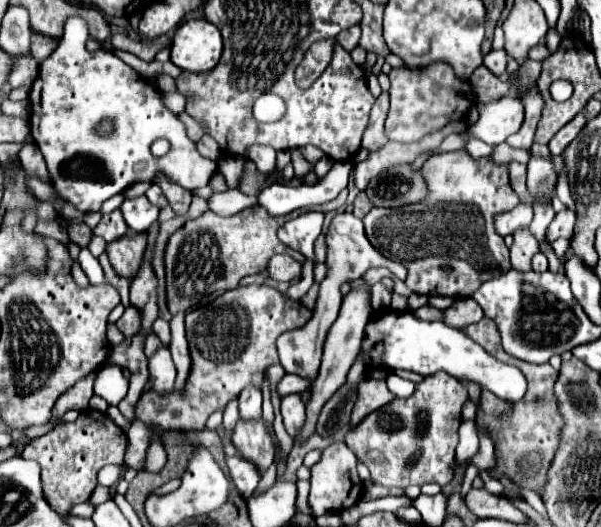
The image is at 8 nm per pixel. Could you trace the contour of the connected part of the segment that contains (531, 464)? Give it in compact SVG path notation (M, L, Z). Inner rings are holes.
M483 318L477 324L471 324L469 328L465 328L465 334L471 340L475 340L479 346L483 346L489 354L493 354L497 360L517 366L529 382L527 394L515 404L507 404L505 400L483 392L481 394L481 412L477 412L477 422L485 424L489 428L491 438L495 442L495 454L497 454L499 466L497 466L497 470L491 470L491 474L495 478L499 478L501 474L507 474L513 482L539 492L545 482L545 472L549 468L553 452L559 444L559 434L561 434L561 426L563 426L559 412L557 412L555 394L553 394L553 384L555 384L559 372L553 370L551 364L535 366L535 364L527 364L527 362L521 362L521 360L505 354L501 350L499 330L489 318ZM497 414L505 414L505 418L497 418Z

